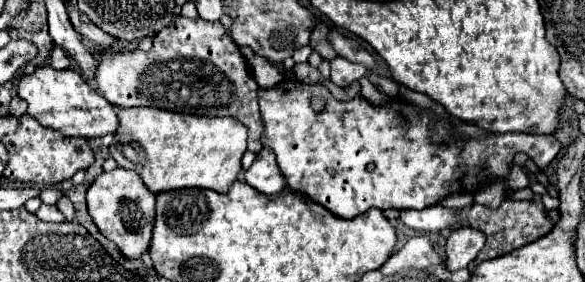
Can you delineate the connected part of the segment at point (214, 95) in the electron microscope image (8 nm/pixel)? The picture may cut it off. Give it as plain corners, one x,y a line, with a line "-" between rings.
174,17
174,23
170,23
154,37
154,45
148,53
138,49
136,51
116,51
116,49
100,51
100,63
96,67
92,87
120,109
158,107
158,109
208,115
208,117
230,115
248,127
248,151
258,153
262,149
260,137
262,137
264,125
262,125
260,105
258,105
260,87
250,75
248,63
238,51
238,45
226,35
226,29
220,21
206,21
202,17
196,17
196,19

